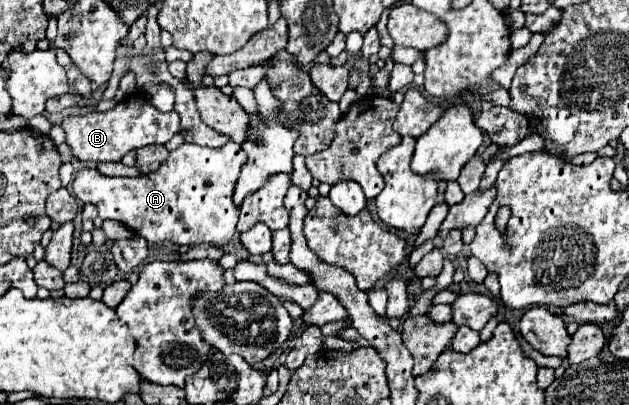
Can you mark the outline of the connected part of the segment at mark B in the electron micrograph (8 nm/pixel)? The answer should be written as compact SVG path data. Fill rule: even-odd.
M134 96L120 102L114 110L108 112L90 112L84 116L68 116L62 122L66 132L66 144L72 150L72 156L82 162L120 162L130 150L138 150L148 144L166 144L172 136L180 132L180 118L176 112L162 114L156 110L144 96Z

